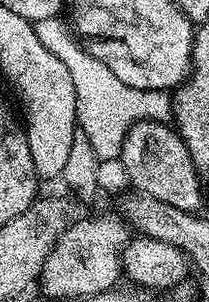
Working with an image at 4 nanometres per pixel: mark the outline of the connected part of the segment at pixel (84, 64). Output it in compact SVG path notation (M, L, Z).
M62 16L49 19L41 19L34 22L37 39L41 39L41 47L49 51L65 68L69 70L69 76L73 79L73 91L77 103L78 132L87 140L87 145L96 153L99 161L119 159L119 152L125 143L125 135L139 121L172 120L171 98L172 94L166 89L142 89L141 87L129 87L129 83L121 83L101 59L93 59L89 51L85 51L78 37L75 36L70 24Z

